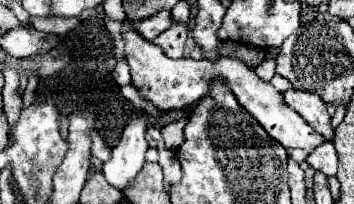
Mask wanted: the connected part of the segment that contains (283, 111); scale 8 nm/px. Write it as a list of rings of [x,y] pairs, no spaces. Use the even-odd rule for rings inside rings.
[[[125,18],[121,22],[123,26],[127,26],[123,30],[123,42],[125,42],[125,58],[131,66],[131,78],[133,84],[139,88],[141,96],[145,100],[149,100],[151,104],[155,104],[159,110],[173,110],[173,108],[185,108],[197,100],[201,100],[209,90],[211,84],[215,80],[221,80],[229,86],[229,90],[237,96],[239,104],[265,128],[265,132],[277,140],[283,148],[303,148],[307,152],[315,150],[319,144],[323,144],[323,136],[319,136],[295,110],[291,110],[289,106],[285,106],[281,94],[269,84],[257,78],[257,74],[245,66],[241,60],[237,58],[219,58],[219,60],[193,60],[193,58],[179,58],[179,60],[171,60],[165,56],[165,52],[155,46],[153,42],[141,38],[131,22]]]

